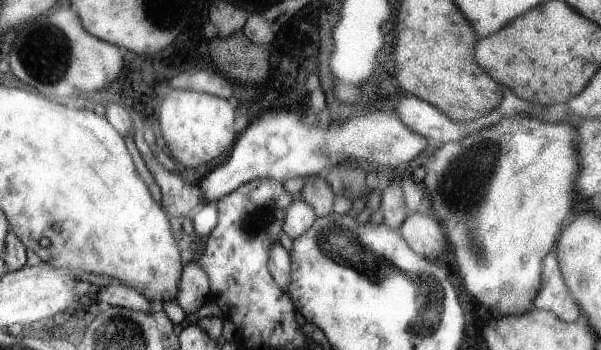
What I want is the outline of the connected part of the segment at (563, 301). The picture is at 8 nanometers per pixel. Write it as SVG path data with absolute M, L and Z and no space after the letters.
M552 250L545 258L541 289L530 305L538 311L544 310L554 314L562 323L573 324L579 321L581 309L574 299L574 293L566 284L561 263L555 255L555 250Z

